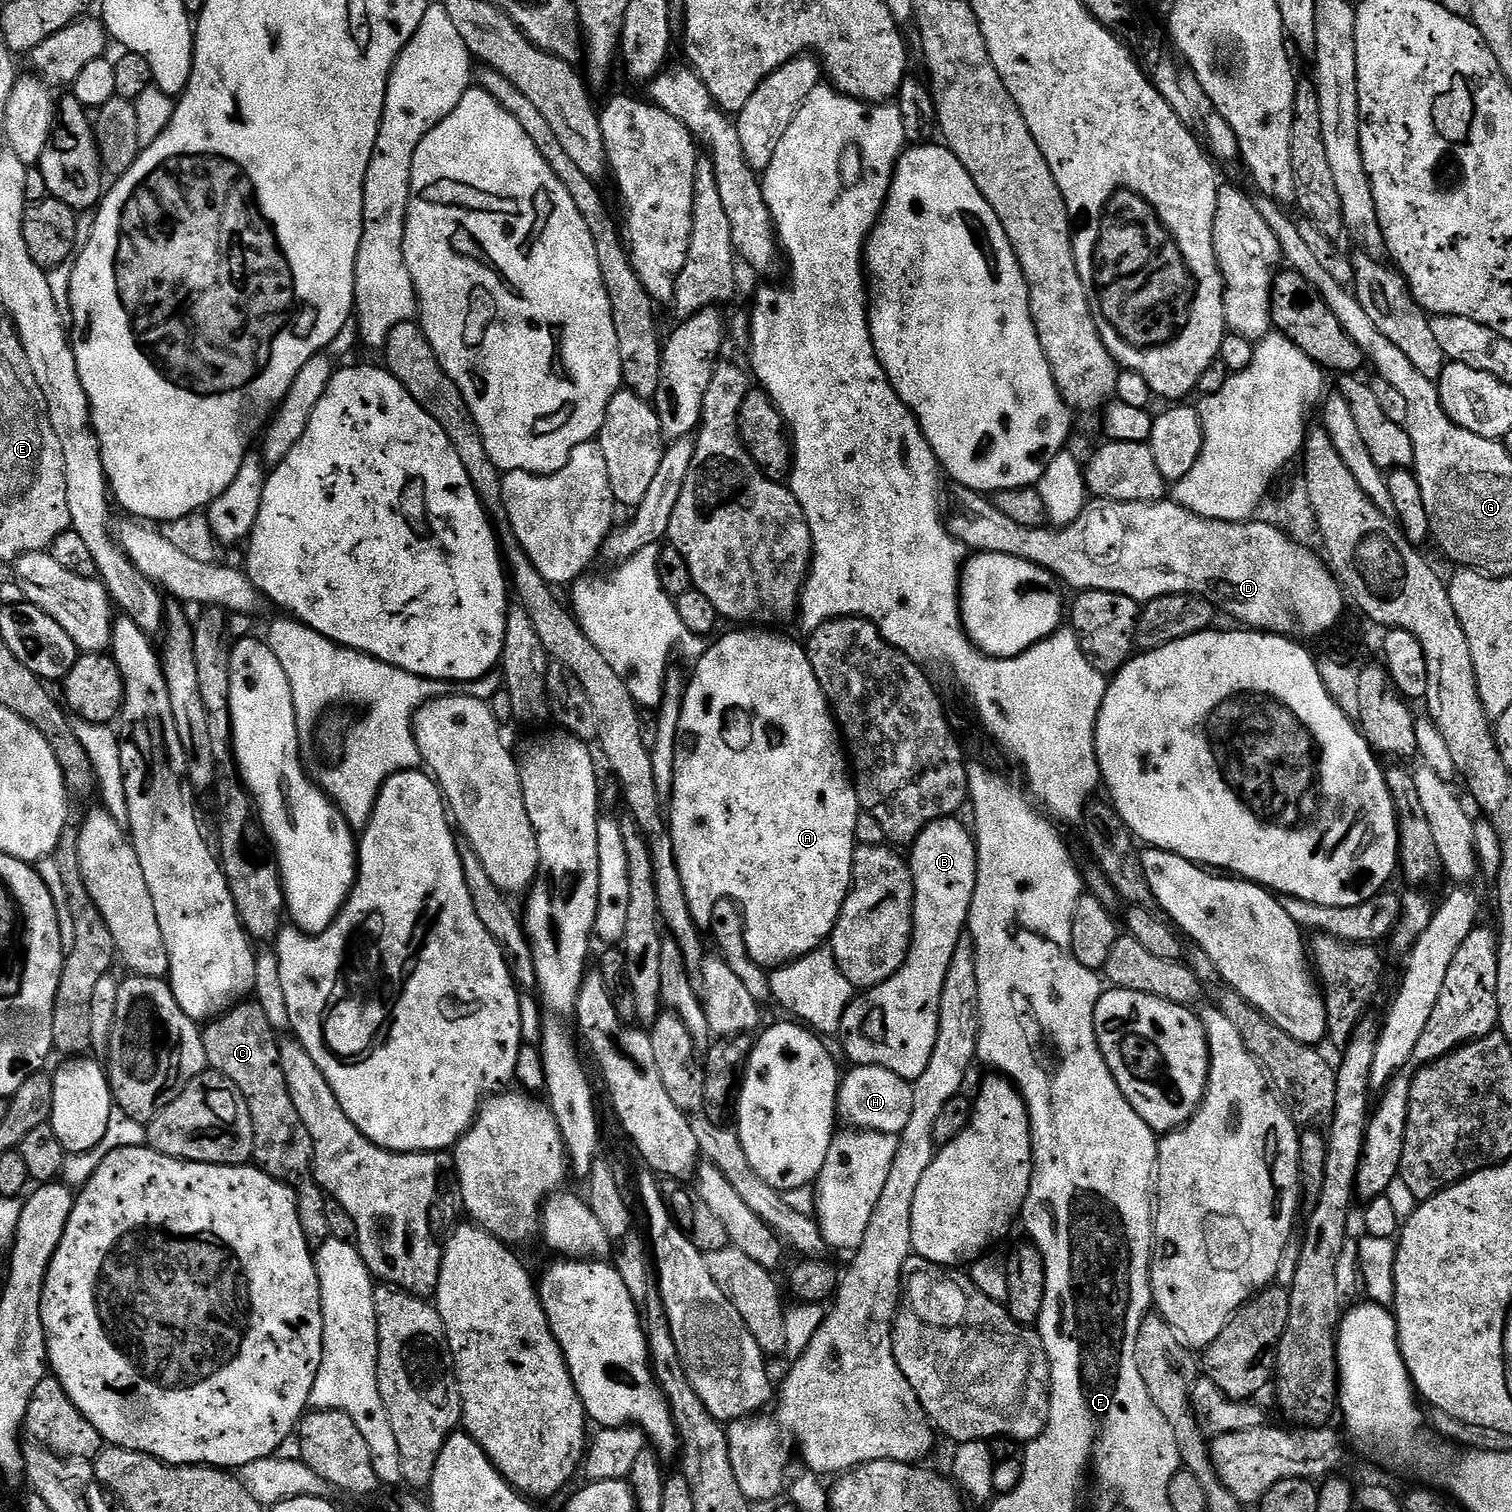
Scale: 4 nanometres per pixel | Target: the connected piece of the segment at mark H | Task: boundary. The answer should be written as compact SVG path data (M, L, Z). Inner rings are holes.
M878 1066L849 1067L849 1072L843 1073L840 1082L840 1095L838 1097L838 1112L841 1117L849 1120L851 1127L856 1130L864 1129L872 1132L888 1132L898 1134L910 1122L910 1110L914 1110L914 1094L912 1084L903 1080L898 1074L894 1074L885 1068Z

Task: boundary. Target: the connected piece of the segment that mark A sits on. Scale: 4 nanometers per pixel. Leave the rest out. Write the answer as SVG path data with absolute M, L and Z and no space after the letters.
M740 630L744 632L728 632L721 638L717 644L709 643L704 649L704 653L695 661L696 669L692 672L692 677L686 680L684 689L684 701L680 707L680 721L676 731L676 757L674 758L674 778L672 779L672 790L670 799L672 799L672 809L667 809L666 819L670 838L674 844L674 858L677 862L678 875L681 878L682 889L685 891L686 902L689 904L689 912L693 921L700 930L707 929L711 922L711 908L716 902L724 897L729 897L736 902L744 917L744 937L746 938L746 950L754 962L762 966L783 966L792 963L802 956L810 955L817 948L821 947L831 937L838 914L846 902L848 893L852 891L852 859L858 847L856 840L856 827L860 824L862 809L860 799L856 793L856 786L853 777L850 775L850 764L846 759L845 749L842 747L842 737L838 731L838 725L833 717L832 710L828 706L828 699L824 697L822 686L814 674L814 666L810 666L808 649L803 643L795 644L792 640L787 640L784 636L779 636L776 630Z

